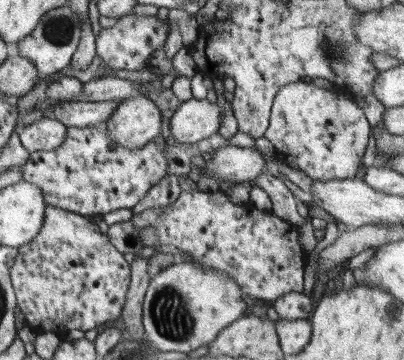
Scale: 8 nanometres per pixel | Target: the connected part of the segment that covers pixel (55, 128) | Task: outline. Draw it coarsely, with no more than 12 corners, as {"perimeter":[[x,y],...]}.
{"perimeter":[[49,116],[21,128],[27,152],[63,146],[67,126]]}

